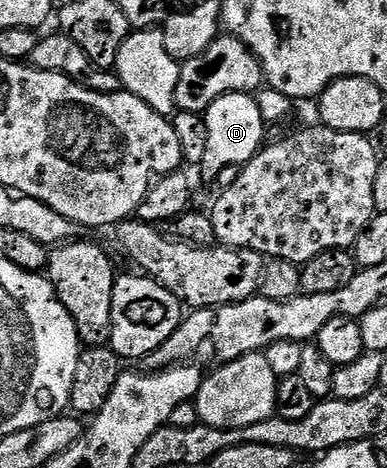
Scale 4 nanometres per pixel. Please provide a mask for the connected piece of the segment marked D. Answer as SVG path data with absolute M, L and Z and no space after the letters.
M225 94L220 96L205 112L206 118L206 147L202 150L202 170L210 177L210 180L217 179L220 172L229 166L241 167L251 162L258 155L264 143L267 141L267 122L261 118L260 108L254 94Z

